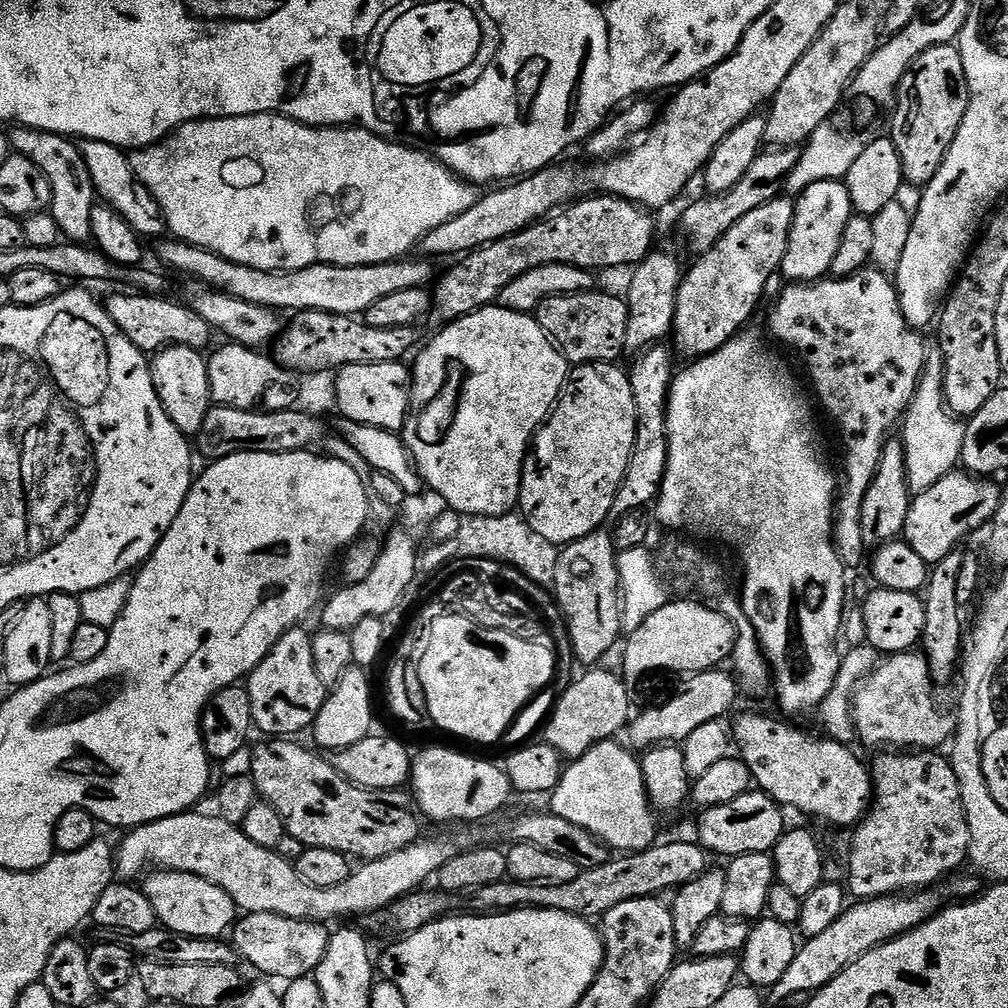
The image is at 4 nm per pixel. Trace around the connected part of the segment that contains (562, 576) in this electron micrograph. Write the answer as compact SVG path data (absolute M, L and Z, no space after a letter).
M601 530L590 533L586 538L578 538L573 544L563 545L559 549L560 557L551 591L568 626L568 638L575 659L584 666L596 666L622 636L622 593L620 590L620 571L616 566L617 550L612 541L612 533Z

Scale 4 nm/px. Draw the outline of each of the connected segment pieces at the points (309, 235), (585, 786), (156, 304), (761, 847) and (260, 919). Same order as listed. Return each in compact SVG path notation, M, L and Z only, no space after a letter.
M263 112L262 114L254 114L253 116L224 116L221 120L192 120L188 124L183 124L177 128L172 135L160 141L159 144L152 144L148 148L137 148L131 153L132 169L136 175L136 179L149 188L152 192L152 197L156 200L156 205L159 206L160 212L164 216L164 223L167 231L171 233L175 239L185 240L188 244L193 244L199 248L205 248L211 252L216 252L222 258L226 258L230 262L236 262L242 266L248 266L254 270L264 270L266 272L293 272L294 270L302 270L306 266L314 266L315 264L333 264L334 266L366 266L367 264L385 264L388 260L398 260L409 255L411 248L415 249L420 241L424 239L426 234L430 234L430 230L434 230L438 226L442 226L442 222L450 222L450 218L454 218L458 214L462 214L466 210L470 210L470 206L474 206L474 202L478 199L478 192L473 185L468 181L460 179L454 172L450 172L445 164L441 164L435 155L429 154L419 148L410 148L407 144L394 144L391 140L383 140L381 136L375 136L372 132L368 132L365 128L357 128L355 126L341 126L338 128L314 128L311 124L300 124L297 120L291 120L288 116L277 116L274 112Z
M614 740L598 743L586 754L573 759L565 767L558 786L550 794L551 805L549 807L553 815L565 818L566 821L573 822L576 826L581 826L607 844L613 851L624 854L640 852L651 848L657 841L658 824L655 818L657 815L648 800L639 759L625 745L620 746L616 743L618 742Z
M160 294L132 295L136 296L112 296L106 300L106 307L110 318L114 318L114 326L118 326L118 330L122 330L122 334L126 334L140 352L155 354L169 346L207 349L214 337L214 329L187 303L175 304L172 300L163 300L165 297Z
M759 790L746 791L734 798L734 802L705 808L699 814L700 825L697 826L696 832L700 835L700 847L712 854L717 852L718 855L724 856L723 858L759 852L771 853L786 831L785 809Z
M249 912L237 919L230 932L230 943L236 947L241 961L253 964L268 976L277 976L291 982L303 976L312 976L326 958L329 929L319 920L295 920L269 912Z

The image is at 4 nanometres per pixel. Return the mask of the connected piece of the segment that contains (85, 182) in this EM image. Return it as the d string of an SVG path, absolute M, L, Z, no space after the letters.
M16 126L11 129L10 144L19 155L30 158L42 174L48 176L52 191L52 207L50 215L58 222L61 237L72 242L91 241L90 214L92 207L98 203L94 190L94 182L90 178L90 170L86 166L86 158L82 158L79 143L56 135L55 132L38 132L35 128Z

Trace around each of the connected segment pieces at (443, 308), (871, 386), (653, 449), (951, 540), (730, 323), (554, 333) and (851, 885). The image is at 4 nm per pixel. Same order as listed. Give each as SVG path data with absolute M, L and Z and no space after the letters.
M588 194L583 198L559 209L555 214L531 224L520 232L510 234L498 242L488 244L467 253L440 281L437 279L436 292L434 288L434 312L441 316L441 321L451 322L461 320L463 316L474 314L478 310L495 305L500 299L502 290L514 282L514 278L522 278L526 270L546 266L547 264L569 264L575 268L597 270L596 268L625 268L643 262L653 251L652 239L656 236L656 224L649 213L639 204L631 204L621 196L606 196L603 194Z
M869 266L863 268L858 274L853 276L842 276L839 278L825 278L815 282L792 282L775 297L772 313L768 316L768 328L772 331L772 336L780 344L785 344L788 348L793 348L800 355L800 360L804 363L804 368L808 371L808 376L812 379L812 388L816 391L816 396L820 399L820 404L824 407L824 412L836 423L836 432L840 435L840 448L844 451L844 476L842 472L842 487L838 492L838 503L834 517L834 539L836 549L840 559L844 561L849 569L856 568L866 560L866 545L862 538L862 498L866 498L866 490L870 490L870 482L874 482L874 474L878 470L878 462L882 458L884 443L897 431L898 425L903 421L910 402L916 393L916 387L920 381L920 375L924 369L924 358L926 355L926 343L917 329L910 327L900 309L900 296L896 292L895 283L885 273Z
M653 346L644 349L635 357L636 360L630 367L628 381L634 390L634 410L636 411L636 433L634 434L634 450L630 454L630 462L626 466L626 474L618 486L618 494L614 498L612 516L619 518L631 512L643 509L643 504L651 505L656 497L660 495L660 487L666 474L668 465L668 390L672 387L672 368L673 353L667 352L664 346Z
M964 470L946 474L942 482L934 482L930 490L915 493L906 514L903 541L918 554L918 558L933 566L971 534L972 528L989 523L1000 505L1001 485L983 476L973 476Z
M777 198L758 206L758 210L750 210L746 218L730 226L724 237L697 259L700 261L693 268L685 271L672 323L677 353L680 351L687 358L709 356L743 329L740 327L765 299L766 282L780 272L795 209L791 199Z
M596 291L551 296L536 307L534 315L538 326L542 326L548 341L563 354L569 365L607 364L625 355L628 305L621 297L619 300L608 292Z
M888 750L877 755L880 757L876 761L871 761L870 807L851 833L852 853L848 856L846 888L851 895L852 892L856 895L857 901L876 900L879 896L894 896L909 890L931 889L940 879L943 881L960 870L955 868L965 866L969 859L970 830L963 812L958 778L952 769L951 759L944 757L943 760L936 755L940 754L932 750Z

